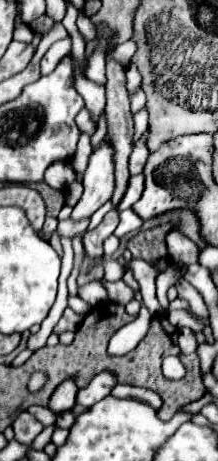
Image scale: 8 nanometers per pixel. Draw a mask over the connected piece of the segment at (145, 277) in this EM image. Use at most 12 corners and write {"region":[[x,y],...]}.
{"region":[[142,259],[130,269],[140,285],[142,303],[152,315],[164,309],[156,299],[154,285],[158,271]]}

